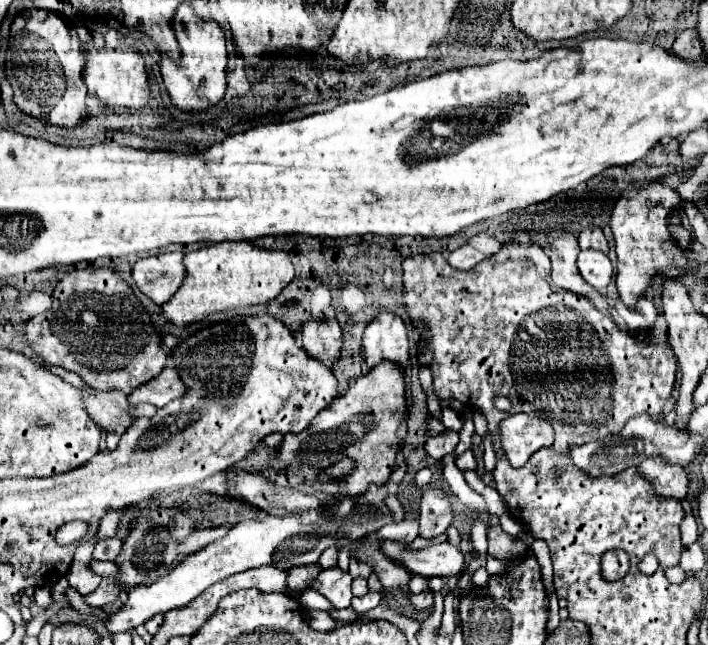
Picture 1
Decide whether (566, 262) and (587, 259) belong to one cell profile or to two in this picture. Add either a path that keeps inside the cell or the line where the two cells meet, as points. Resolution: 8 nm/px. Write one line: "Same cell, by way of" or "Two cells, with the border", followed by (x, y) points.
Two cells, with the border (581, 249), (581, 252), (578, 254), (577, 257), (578, 270), (582, 273), (584, 280), (586, 280), (586, 282), (589, 282), (597, 291), (600, 292)

